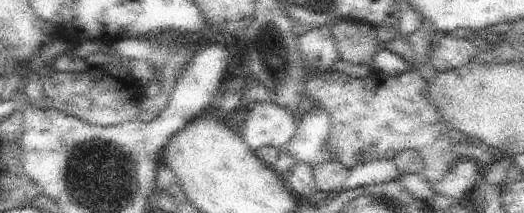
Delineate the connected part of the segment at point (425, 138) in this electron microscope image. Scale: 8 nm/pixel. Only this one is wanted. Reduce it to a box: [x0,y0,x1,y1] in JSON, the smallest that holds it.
[305,68,456,186]

